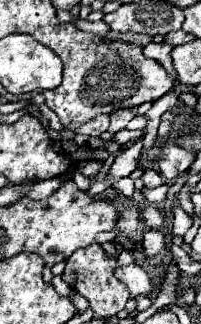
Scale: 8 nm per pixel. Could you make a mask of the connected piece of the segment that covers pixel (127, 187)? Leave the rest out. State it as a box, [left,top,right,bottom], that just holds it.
[112,177,134,199]

